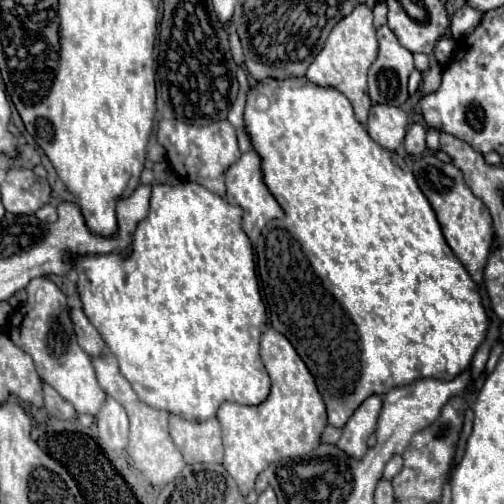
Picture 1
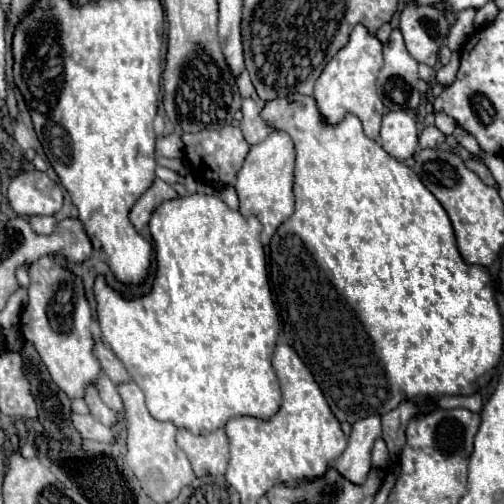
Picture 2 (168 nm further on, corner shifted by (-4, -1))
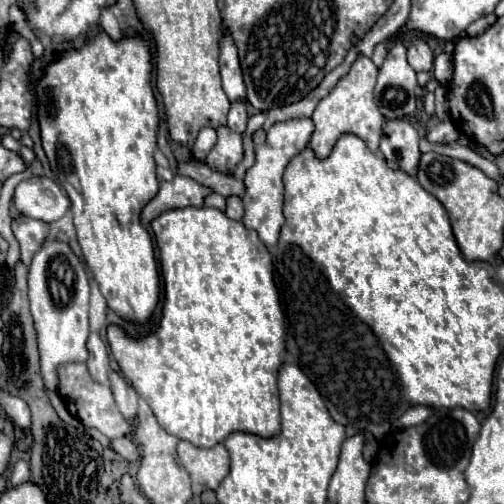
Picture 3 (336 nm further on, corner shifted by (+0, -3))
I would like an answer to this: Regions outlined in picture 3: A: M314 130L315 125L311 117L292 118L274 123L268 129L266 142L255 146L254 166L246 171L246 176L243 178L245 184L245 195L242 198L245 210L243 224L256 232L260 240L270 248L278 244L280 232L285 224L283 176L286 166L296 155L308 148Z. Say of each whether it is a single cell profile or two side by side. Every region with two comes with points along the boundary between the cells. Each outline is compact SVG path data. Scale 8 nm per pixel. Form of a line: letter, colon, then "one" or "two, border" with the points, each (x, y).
A: one

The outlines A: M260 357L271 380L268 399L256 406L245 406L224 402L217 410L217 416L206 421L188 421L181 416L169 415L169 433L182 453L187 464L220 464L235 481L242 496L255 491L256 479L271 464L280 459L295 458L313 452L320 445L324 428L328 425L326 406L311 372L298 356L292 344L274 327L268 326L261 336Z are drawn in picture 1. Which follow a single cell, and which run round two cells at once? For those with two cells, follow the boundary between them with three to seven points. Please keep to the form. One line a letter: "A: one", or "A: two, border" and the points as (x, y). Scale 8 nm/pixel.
A: two, border (215, 417), (221, 431), (223, 464)

